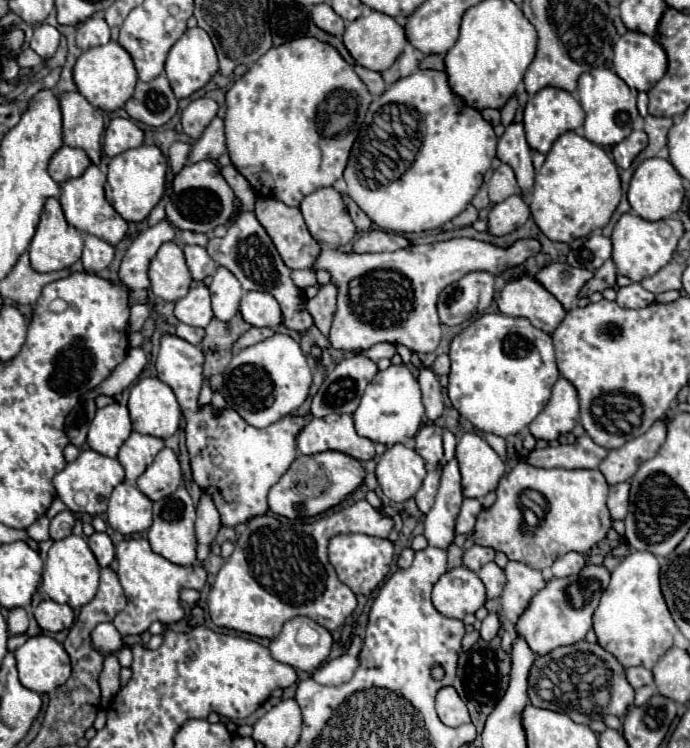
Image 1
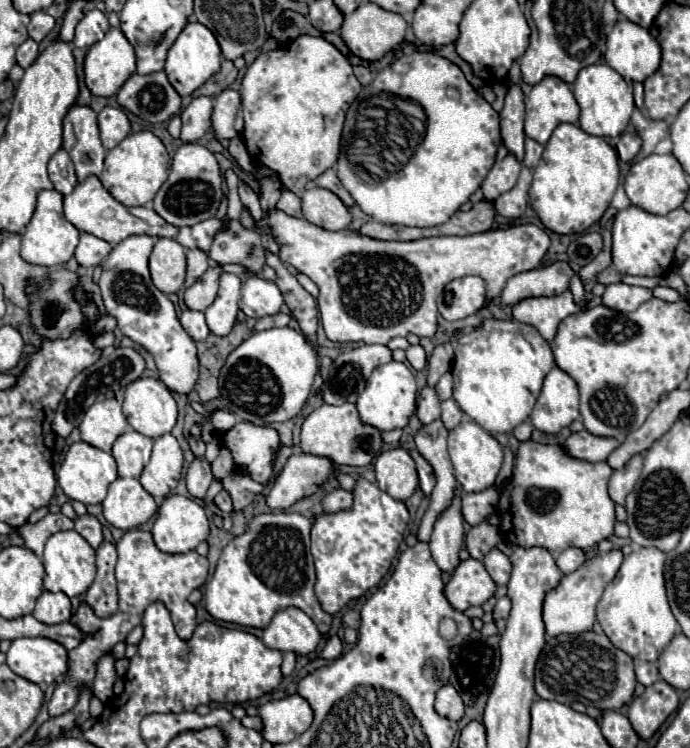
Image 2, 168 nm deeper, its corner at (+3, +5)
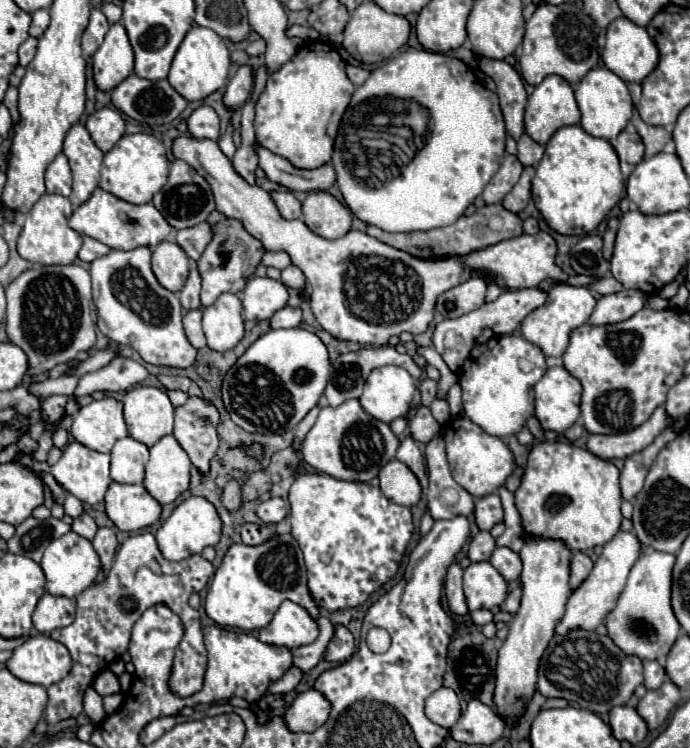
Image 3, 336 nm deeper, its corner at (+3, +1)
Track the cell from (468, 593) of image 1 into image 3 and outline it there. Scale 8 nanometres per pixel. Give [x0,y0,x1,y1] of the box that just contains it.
[463,562,507,610]

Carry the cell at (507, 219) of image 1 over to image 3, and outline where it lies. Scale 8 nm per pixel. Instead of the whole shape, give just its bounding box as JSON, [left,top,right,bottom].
[503,166,535,212]

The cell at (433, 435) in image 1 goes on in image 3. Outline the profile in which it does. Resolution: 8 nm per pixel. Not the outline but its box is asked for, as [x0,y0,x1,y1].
[425,436,475,520]

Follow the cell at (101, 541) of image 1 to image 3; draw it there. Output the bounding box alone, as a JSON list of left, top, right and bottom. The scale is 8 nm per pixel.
[73,512,97,540]

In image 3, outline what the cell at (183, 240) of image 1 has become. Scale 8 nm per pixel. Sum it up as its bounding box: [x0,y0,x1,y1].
[69,188,171,250]

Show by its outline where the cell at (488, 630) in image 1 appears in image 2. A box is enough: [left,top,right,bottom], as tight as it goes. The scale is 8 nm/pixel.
[493,596,511,620]

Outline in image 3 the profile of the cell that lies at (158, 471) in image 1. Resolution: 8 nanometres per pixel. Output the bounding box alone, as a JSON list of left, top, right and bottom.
[145,436,191,504]

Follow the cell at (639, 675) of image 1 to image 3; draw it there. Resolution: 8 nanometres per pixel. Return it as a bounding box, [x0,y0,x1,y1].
[643,660,667,690]

